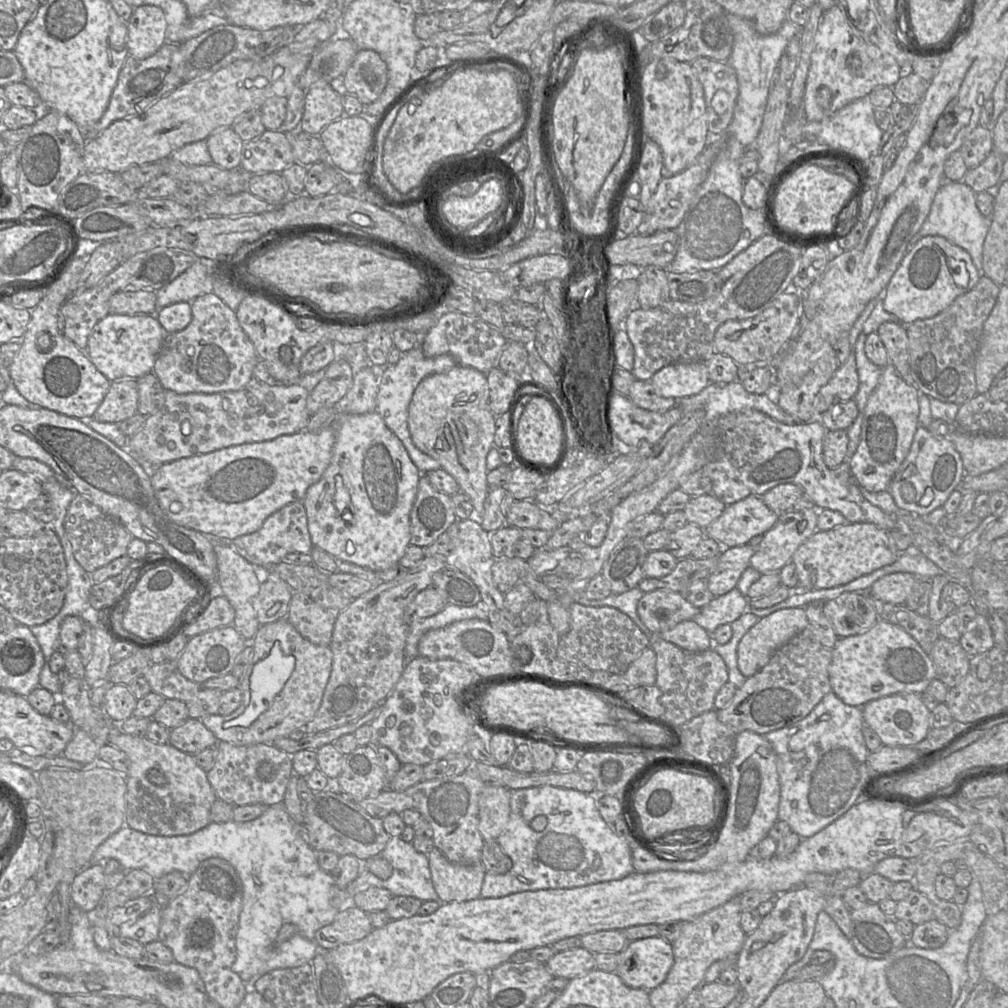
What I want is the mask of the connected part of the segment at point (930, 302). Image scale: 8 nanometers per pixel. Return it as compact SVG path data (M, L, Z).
M926 236L917 241L907 252L881 296L884 309L895 315L903 325L919 319L927 319L944 311L960 295L970 291L978 283L980 274L964 249L941 236Z

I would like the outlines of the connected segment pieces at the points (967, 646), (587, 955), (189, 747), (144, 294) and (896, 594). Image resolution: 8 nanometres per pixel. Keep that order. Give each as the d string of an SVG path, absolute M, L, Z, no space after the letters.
M978 614L973 620L967 622L959 643L969 657L992 649L995 643L987 618Z
M583 948L555 953L545 965L554 978L571 980L595 969L594 953Z
M189 717L180 726L170 729L169 744L191 755L217 743L217 738L199 719Z
M126 289L111 296L109 314L149 315L156 314L156 291Z
M907 572L888 574L870 587L870 596L891 604L904 604L918 577Z

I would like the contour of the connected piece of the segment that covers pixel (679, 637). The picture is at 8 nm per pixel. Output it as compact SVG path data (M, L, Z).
M692 619L660 633L660 637L688 652L703 652L713 645L712 636Z

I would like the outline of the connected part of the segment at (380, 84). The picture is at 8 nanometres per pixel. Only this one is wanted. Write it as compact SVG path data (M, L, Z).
M360 49L343 76L343 92L356 96L364 106L367 106L379 98L387 81L388 67L381 56L374 50Z

